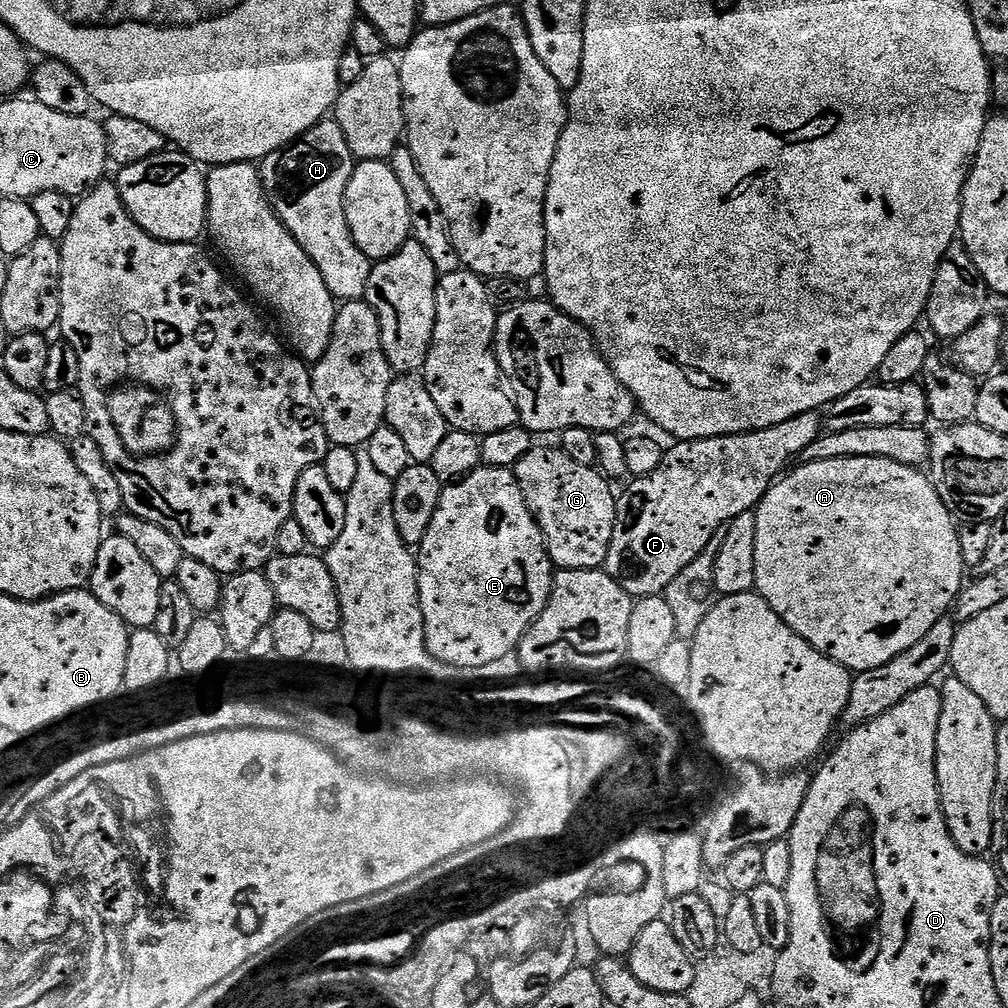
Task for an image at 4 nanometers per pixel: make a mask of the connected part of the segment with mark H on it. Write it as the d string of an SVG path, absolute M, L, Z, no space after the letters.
M325 118L320 123L313 126L305 136L301 136L299 140L294 144L289 144L287 148L283 149L279 155L268 156L262 162L262 175L265 181L270 182L270 188L273 193L277 192L280 197L275 197L274 207L277 214L280 216L280 220L283 221L284 225L288 227L290 232L294 234L296 241L303 246L308 254L310 254L312 260L318 266L320 273L326 278L326 284L330 286L332 295L336 297L337 301L340 302L360 302L367 297L368 294L368 283L370 282L370 276L374 267L373 261L368 259L368 256L363 250L356 244L352 237L352 231L348 225L348 218L346 216L346 206L344 205L344 199L346 198L346 186L350 182L350 178L354 174L358 161L355 156L352 155L350 146L348 145L348 139L346 134L342 130L342 126L337 124L335 119Z

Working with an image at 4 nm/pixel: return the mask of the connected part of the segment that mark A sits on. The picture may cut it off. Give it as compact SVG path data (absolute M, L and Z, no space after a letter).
M855 456L854 458L830 458L829 460L823 460L822 462L810 462L809 464L801 463L799 467L800 468L793 467L787 474L781 475L754 509L756 514L755 591L759 592L762 599L767 602L767 604L769 604L770 607L775 610L802 639L813 644L819 652L825 652L831 660L837 660L838 663L845 664L849 670L856 674L865 672L866 670L874 670L878 666L882 666L886 662L898 658L898 654L902 654L902 650L910 650L910 646L914 646L914 642L926 638L926 630L930 630L930 626L934 626L934 622L943 620L949 615L950 609L955 605L956 597L959 596L961 588L963 588L966 583L966 569L962 562L962 546L958 546L958 524L957 521L952 521L952 516L954 517L953 509L947 508L942 502L942 498L938 494L938 490L932 485L931 479L929 479L925 473L923 476L923 474L920 473L923 471L921 471L919 467L911 464L890 462L886 458L858 458Z

